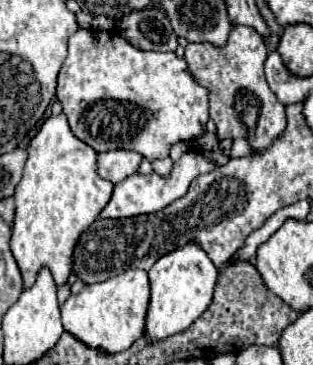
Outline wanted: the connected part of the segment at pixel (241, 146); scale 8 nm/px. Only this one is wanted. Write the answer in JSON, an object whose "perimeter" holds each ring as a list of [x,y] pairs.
{"perimeter":[[[237,138],[233,142],[233,148],[231,148],[231,156],[233,158],[241,158],[241,156],[249,156],[251,150],[249,150],[249,142],[245,142],[245,138]]]}

